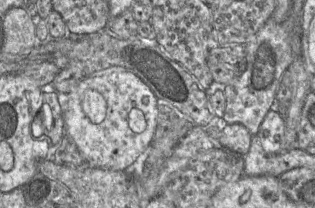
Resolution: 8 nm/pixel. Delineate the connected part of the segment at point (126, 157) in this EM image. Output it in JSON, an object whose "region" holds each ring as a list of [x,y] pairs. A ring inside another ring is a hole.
{"region":[[[118,66],[95,72],[81,79],[69,93],[58,93],[65,124],[65,135],[71,137],[89,166],[125,171],[146,151],[153,141],[157,128],[158,99],[152,90],[133,72]],[[87,90],[95,90],[107,103],[104,121],[93,123],[84,113],[82,96]],[[132,109],[143,112],[146,120],[144,131],[136,133],[130,129],[128,114]]]}

